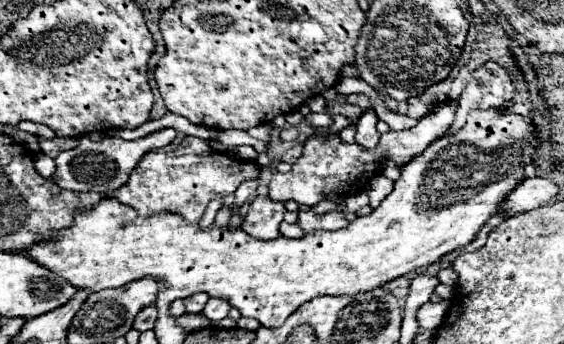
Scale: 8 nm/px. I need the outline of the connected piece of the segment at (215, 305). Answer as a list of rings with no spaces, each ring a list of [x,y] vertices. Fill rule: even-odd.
[[[210,299],[208,303],[206,303],[206,307],[204,307],[204,315],[210,319],[210,321],[220,321],[220,319],[224,319],[224,317],[228,317],[228,311],[230,311],[230,303],[226,301],[226,299]]]

